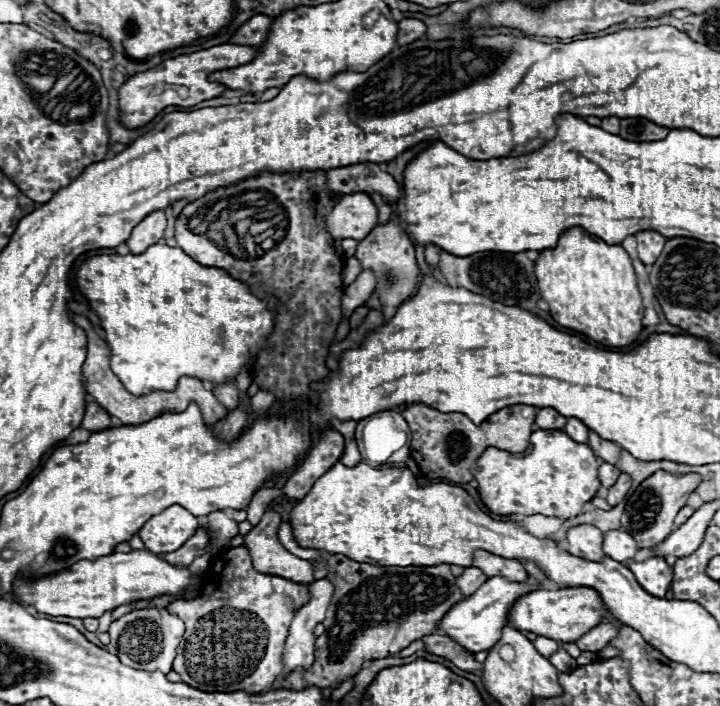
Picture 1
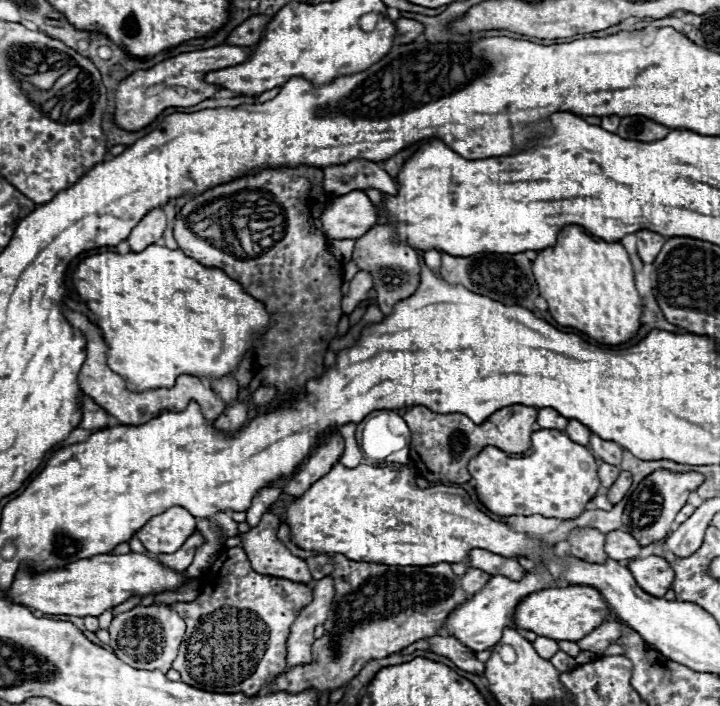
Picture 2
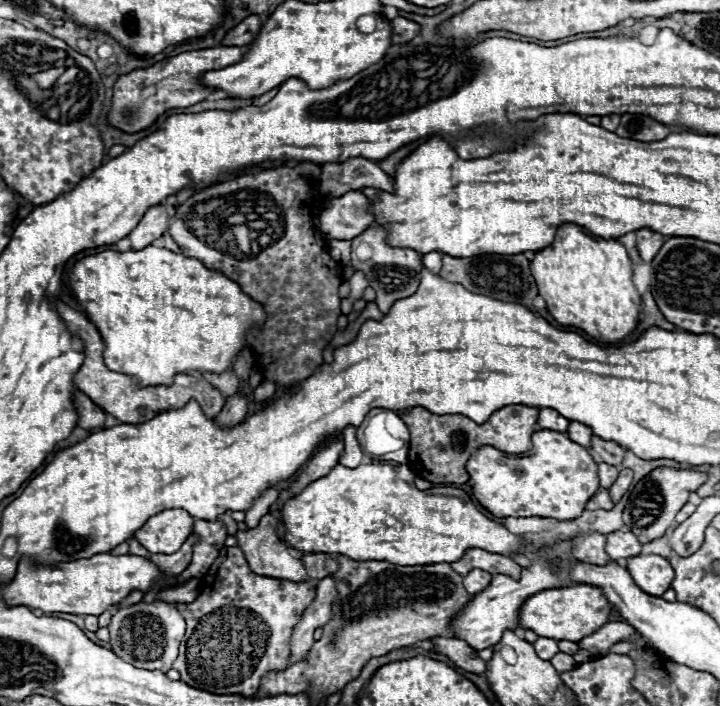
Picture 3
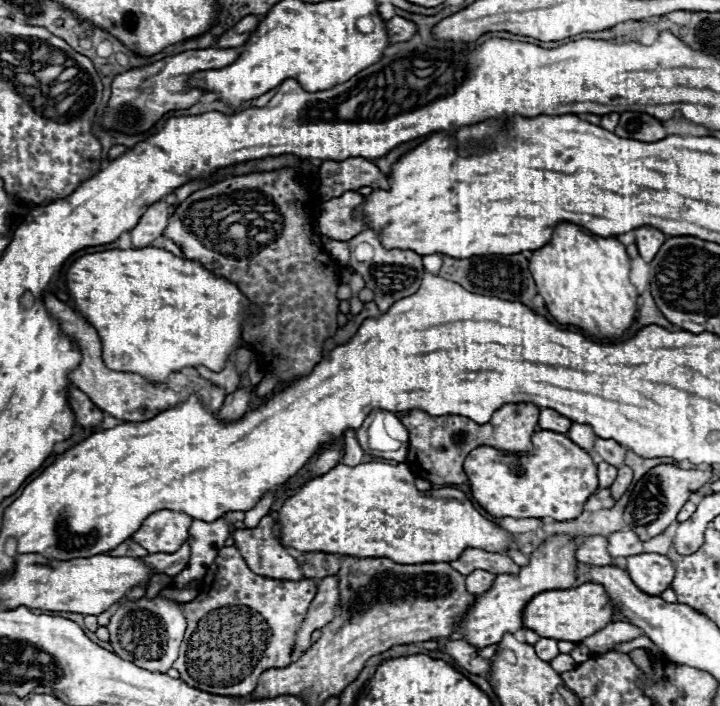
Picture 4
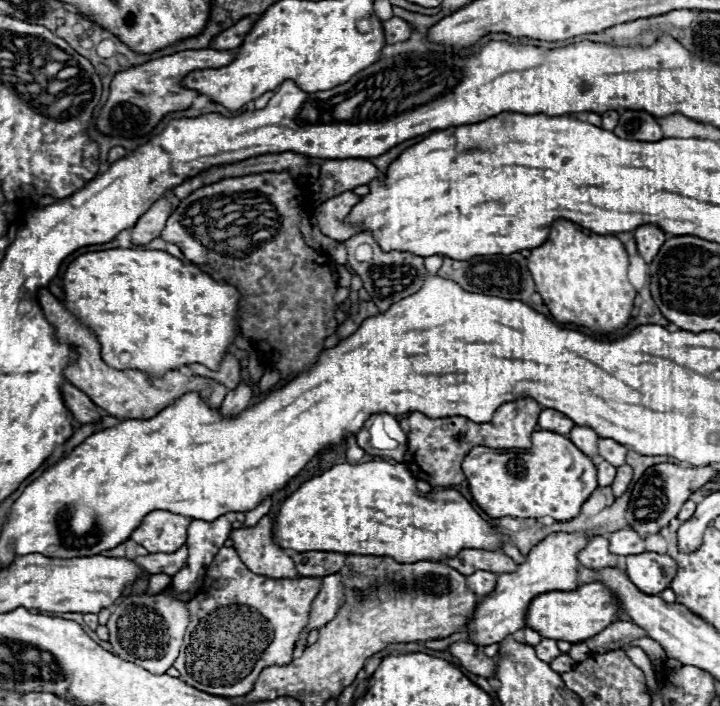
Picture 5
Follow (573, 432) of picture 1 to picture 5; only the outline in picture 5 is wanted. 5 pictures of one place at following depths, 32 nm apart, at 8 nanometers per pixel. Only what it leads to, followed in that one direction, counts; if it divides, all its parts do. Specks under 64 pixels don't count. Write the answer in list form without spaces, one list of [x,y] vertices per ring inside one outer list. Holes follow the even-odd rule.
[[[574,426],[570,432],[570,440],[590,458],[598,456],[598,434],[586,426]]]

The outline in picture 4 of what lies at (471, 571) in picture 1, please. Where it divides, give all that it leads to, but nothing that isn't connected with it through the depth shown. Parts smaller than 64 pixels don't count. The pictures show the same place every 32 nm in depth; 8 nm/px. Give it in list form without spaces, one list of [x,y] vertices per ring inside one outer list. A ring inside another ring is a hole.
[[[474,570],[472,574],[466,576],[466,588],[472,594],[484,594],[492,588],[496,574],[490,574],[486,570]]]

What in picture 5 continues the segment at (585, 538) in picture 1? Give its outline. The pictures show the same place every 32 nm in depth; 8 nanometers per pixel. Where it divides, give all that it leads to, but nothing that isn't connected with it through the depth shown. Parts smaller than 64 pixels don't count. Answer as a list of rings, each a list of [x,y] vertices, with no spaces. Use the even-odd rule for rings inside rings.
[[[602,536],[592,538],[586,548],[578,554],[578,560],[582,566],[590,570],[602,570],[602,568],[618,568],[618,556],[610,554],[608,540]]]

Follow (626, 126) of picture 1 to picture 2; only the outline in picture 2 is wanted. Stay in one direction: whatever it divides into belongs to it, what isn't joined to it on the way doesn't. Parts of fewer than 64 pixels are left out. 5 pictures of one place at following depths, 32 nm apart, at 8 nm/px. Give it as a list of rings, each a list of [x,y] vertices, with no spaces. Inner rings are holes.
[[[624,116],[618,126],[618,136],[638,140],[638,142],[652,142],[658,138],[664,138],[670,132],[670,128],[646,118],[646,116]]]

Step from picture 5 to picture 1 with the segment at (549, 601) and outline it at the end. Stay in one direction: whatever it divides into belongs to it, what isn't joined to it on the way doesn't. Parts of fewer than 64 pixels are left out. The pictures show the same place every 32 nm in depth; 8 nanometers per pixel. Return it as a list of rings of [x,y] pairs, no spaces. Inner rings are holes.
[[[560,588],[560,590],[534,590],[516,600],[510,610],[510,626],[516,630],[528,630],[538,636],[554,638],[558,642],[576,642],[604,618],[604,602],[592,588]]]

